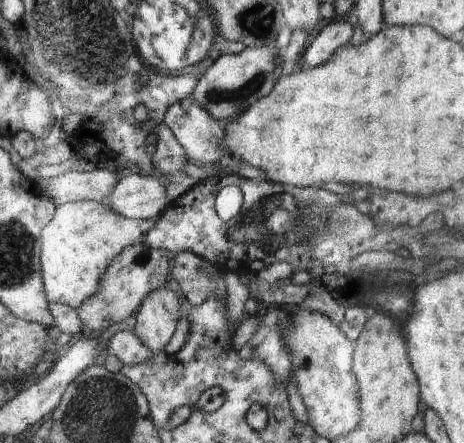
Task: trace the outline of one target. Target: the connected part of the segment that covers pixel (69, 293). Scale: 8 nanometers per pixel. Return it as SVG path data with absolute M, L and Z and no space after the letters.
M70 201L56 210L56 222L44 230L44 282L47 296L54 304L78 309L87 297L96 293L108 265L127 249L141 242L156 224L155 220L126 218L116 214L107 203Z

